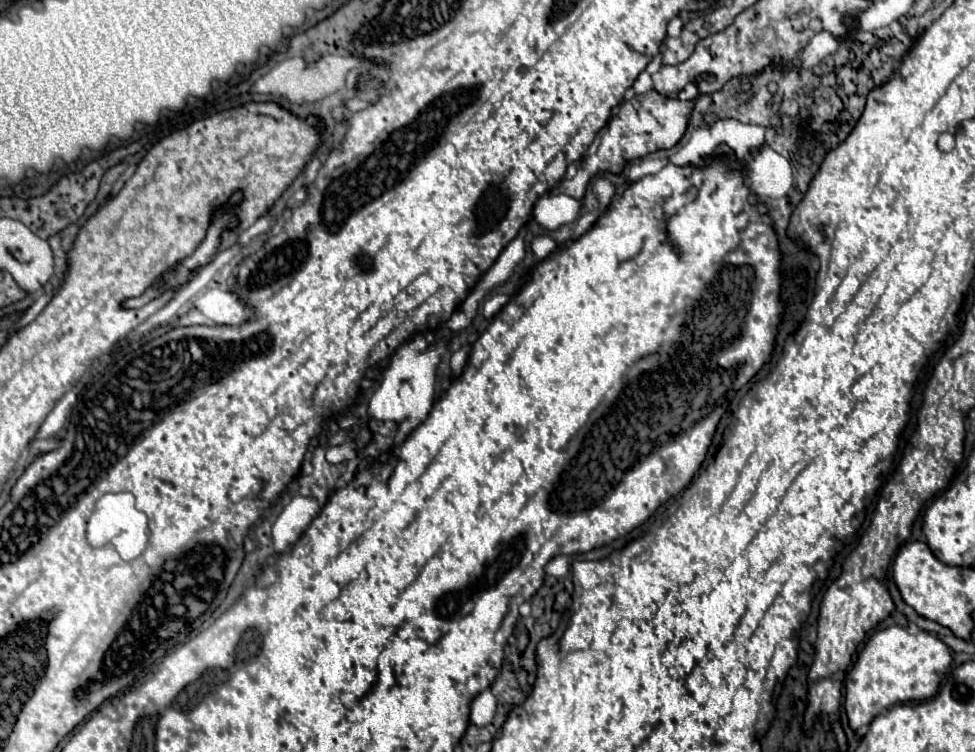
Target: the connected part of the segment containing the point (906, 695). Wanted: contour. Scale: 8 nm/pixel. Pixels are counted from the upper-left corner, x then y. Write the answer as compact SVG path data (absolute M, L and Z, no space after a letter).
M888 627L882 631L876 631L868 643L864 645L864 649L858 655L860 659L856 661L856 665L852 667L852 671L846 677L846 715L848 715L848 723L854 731L858 731L860 727L870 725L870 721L880 715L882 711L886 711L888 707L896 705L896 703L906 703L906 701L922 701L922 699L930 699L938 693L946 673L946 669L950 667L952 655L950 649L936 639L932 633L928 631L918 631L918 633L908 633L902 627Z

